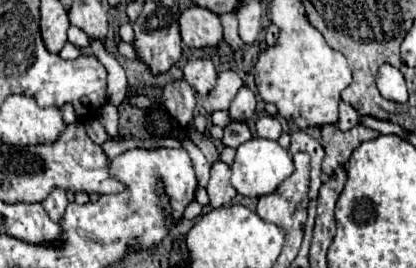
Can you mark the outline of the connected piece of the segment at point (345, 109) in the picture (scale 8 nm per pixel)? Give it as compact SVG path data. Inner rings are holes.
M341 102L339 104L339 130L351 130L353 126L357 126L361 122L361 114L351 106L351 104L345 104Z

